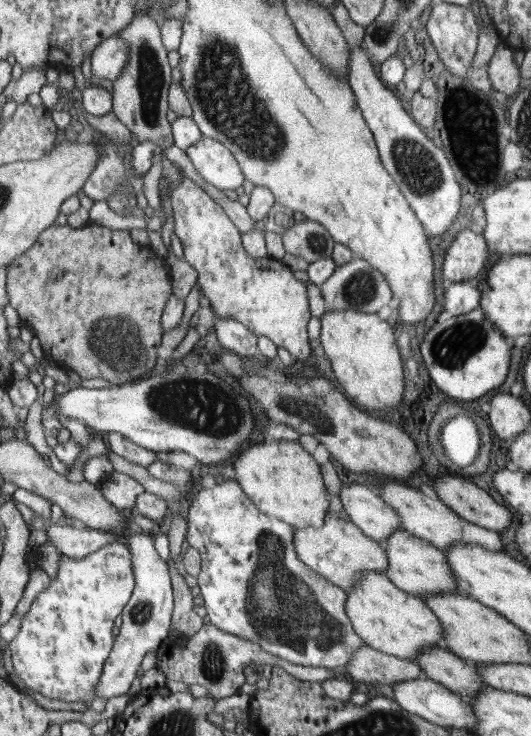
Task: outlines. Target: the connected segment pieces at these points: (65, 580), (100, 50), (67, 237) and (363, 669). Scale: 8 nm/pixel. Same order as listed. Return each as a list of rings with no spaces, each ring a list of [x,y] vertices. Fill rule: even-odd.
[[[109,542],[84,558],[70,558],[69,556],[63,555],[62,561],[59,561],[58,577],[51,579],[49,587],[36,596],[30,610],[26,613],[26,617],[21,619],[19,633],[10,642],[12,664],[17,676],[25,682],[25,686],[34,690],[34,692],[38,692],[38,694],[42,694],[42,696],[46,696],[46,698],[56,698],[66,702],[92,702],[96,697],[95,690],[98,688],[98,682],[101,678],[100,674],[103,674],[102,666],[107,662],[108,654],[111,654],[112,644],[115,644],[114,636],[112,636],[114,620],[122,614],[122,608],[127,607],[134,591],[135,575],[132,552],[128,552],[128,548],[124,544],[120,544],[120,542]]]
[[[112,37],[100,44],[92,53],[92,76],[108,78],[114,82],[124,72],[129,52],[126,42],[118,37]]]
[[[93,222],[79,229],[72,228],[68,223],[62,226],[52,225],[38,237],[29,251],[7,266],[7,288],[9,289],[10,304],[17,310],[22,325],[30,326],[35,331],[35,337],[39,338],[43,347],[43,356],[60,367],[75,370],[82,379],[103,377],[112,386],[128,385],[130,382],[148,378],[152,368],[156,368],[156,364],[160,364],[160,348],[164,348],[165,333],[164,328],[162,328],[162,316],[164,316],[164,307],[168,302],[168,296],[173,293],[172,286],[168,282],[168,270],[164,268],[162,259],[155,256],[154,251],[148,246],[134,244],[128,231],[126,229],[112,230]]]
[[[366,643],[352,654],[344,669],[358,682],[393,685],[405,680],[426,678],[416,661],[380,652]]]

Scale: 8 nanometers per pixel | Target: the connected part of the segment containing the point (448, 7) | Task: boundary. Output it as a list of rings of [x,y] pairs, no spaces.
[[[441,2],[434,4],[430,17],[426,22],[428,36],[436,48],[440,60],[456,76],[468,78],[470,65],[480,34],[481,22],[474,7],[460,7],[456,4]]]

